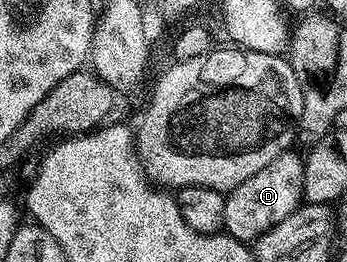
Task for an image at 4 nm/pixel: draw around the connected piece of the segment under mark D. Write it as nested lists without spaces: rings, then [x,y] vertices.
[[[287,151],[276,155],[268,167],[256,171],[252,179],[244,179],[240,187],[226,193],[224,203],[224,223],[222,229],[243,243],[253,243],[264,231],[276,227],[280,219],[288,219],[292,211],[296,211],[303,204],[302,184],[304,183],[305,160],[297,157],[294,151]]]

